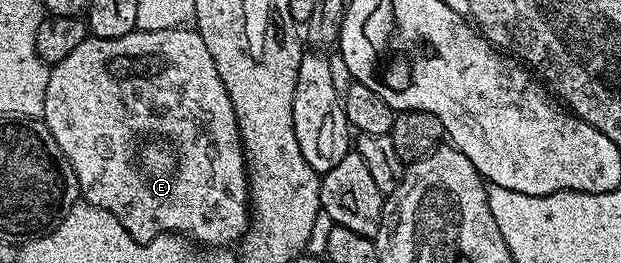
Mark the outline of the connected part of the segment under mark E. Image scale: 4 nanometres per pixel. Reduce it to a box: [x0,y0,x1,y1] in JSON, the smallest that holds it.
[41,28,250,247]

